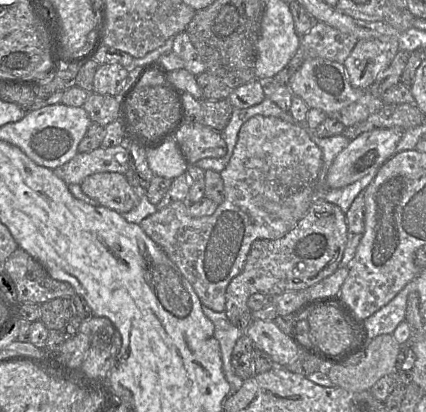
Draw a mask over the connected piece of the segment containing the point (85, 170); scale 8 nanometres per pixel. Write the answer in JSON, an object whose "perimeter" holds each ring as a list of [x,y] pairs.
{"perimeter":[[[123,141],[114,147],[99,147],[91,152],[77,153],[67,163],[53,169],[67,185],[81,184],[82,181],[99,172],[125,174],[132,167],[128,144]]]}

